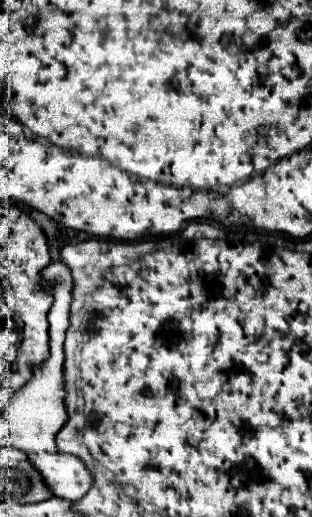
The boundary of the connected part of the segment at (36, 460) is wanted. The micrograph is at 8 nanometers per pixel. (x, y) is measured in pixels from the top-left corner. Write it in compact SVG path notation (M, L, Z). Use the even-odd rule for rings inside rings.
M31 454L31 462L43 472L43 478L51 484L51 492L59 498L81 500L93 486L93 474L85 462L75 454Z

